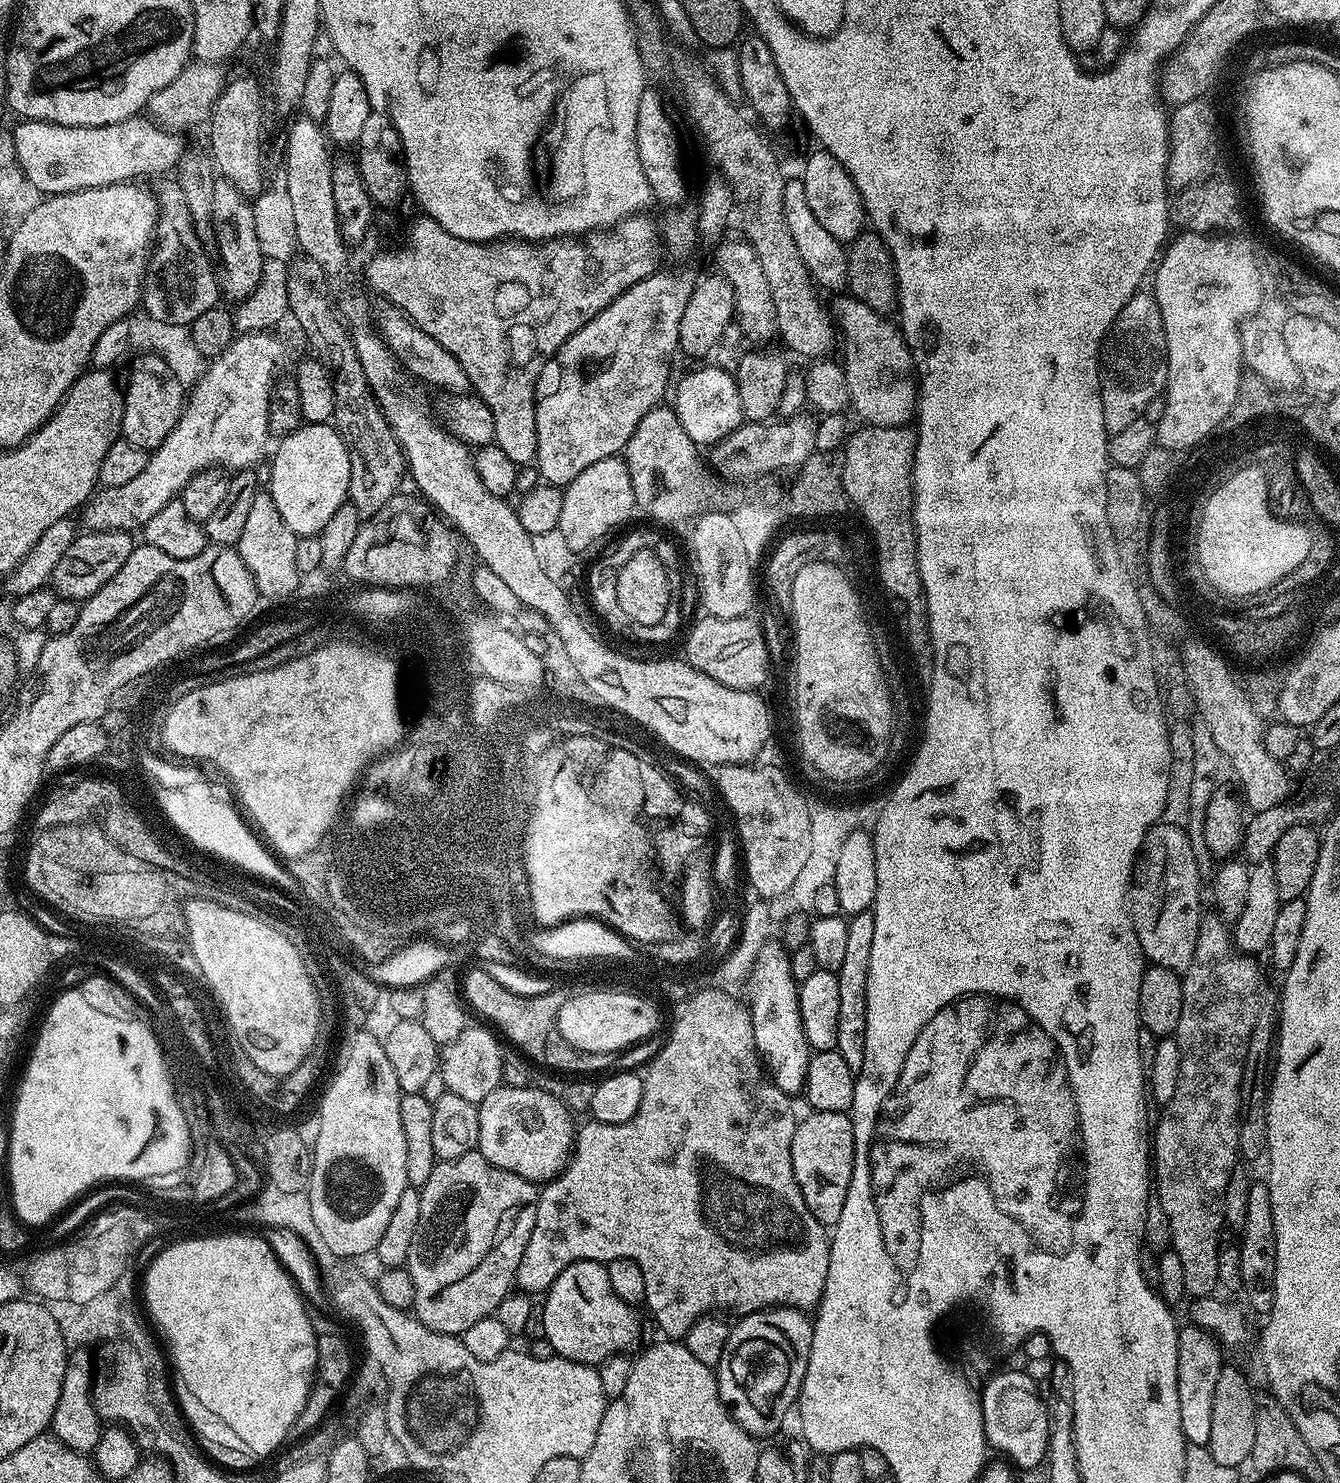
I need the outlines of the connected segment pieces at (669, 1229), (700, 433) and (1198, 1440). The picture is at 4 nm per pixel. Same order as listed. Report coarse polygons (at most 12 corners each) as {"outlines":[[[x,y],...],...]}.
{"outlines":[[[683,1003],[575,1129],[514,1281],[630,1258],[668,1338],[815,1309],[830,1236]],[[686,373],[674,411],[697,446],[744,420],[735,375]],[[1213,1333],[1178,1338],[1178,1415],[1192,1446],[1210,1442],[1226,1360]]]}

